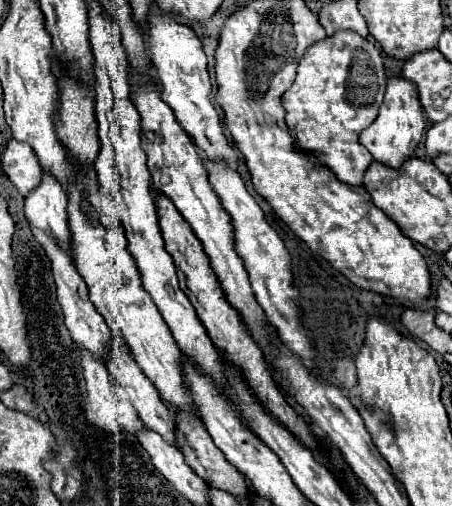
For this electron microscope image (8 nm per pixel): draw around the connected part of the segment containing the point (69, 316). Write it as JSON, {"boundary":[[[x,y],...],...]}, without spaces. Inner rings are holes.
{"boundary":[[[31,228],[33,230],[33,236],[41,242],[41,246],[45,248],[49,260],[51,260],[51,266],[53,266],[53,278],[55,278],[55,286],[57,286],[57,298],[59,298],[59,304],[63,308],[63,316],[65,316],[65,326],[69,328],[73,340],[89,350],[93,354],[93,358],[97,358],[99,362],[107,362],[109,360],[109,348],[113,348],[113,336],[111,336],[111,330],[105,322],[105,318],[95,310],[93,302],[89,302],[89,288],[85,284],[85,280],[79,276],[77,268],[73,266],[71,258],[61,250],[57,248],[57,244],[45,236],[41,230],[37,228]]]}

